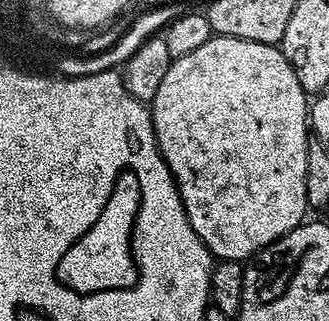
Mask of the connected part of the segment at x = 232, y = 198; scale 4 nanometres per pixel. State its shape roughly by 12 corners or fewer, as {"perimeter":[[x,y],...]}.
{"perimeter":[[275,44],[173,60],[152,133],[217,261],[305,223],[310,96]]}

